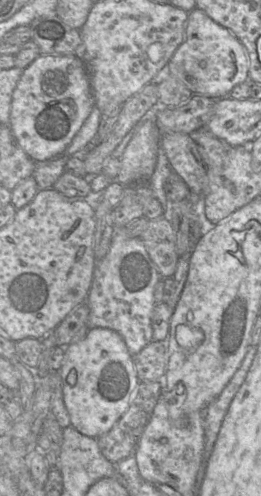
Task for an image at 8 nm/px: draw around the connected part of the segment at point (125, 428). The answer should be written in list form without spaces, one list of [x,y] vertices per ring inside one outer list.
[[[163,380],[139,383],[128,410],[109,432],[96,439],[108,461],[116,465],[134,454],[162,394]]]

